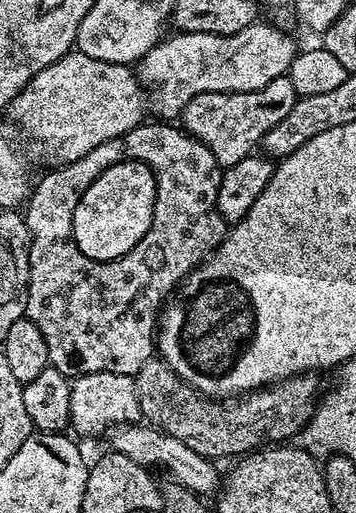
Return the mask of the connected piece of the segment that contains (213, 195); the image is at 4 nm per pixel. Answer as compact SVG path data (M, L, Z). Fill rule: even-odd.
M141 122L134 130L130 130L126 134L122 134L118 138L110 138L110 142L102 142L102 146L94 146L94 150L90 150L90 154L82 154L82 158L78 158L69 164L62 164L53 167L52 172L48 172L40 181L35 181L34 187L31 189L30 195L26 201L26 209L23 213L24 220L28 224L28 297L24 303L24 311L27 319L33 320L38 326L38 330L42 330L42 338L46 342L46 350L48 351L48 362L53 368L57 368L61 374L69 378L75 378L82 374L90 374L91 372L109 372L110 374L122 374L123 376L135 377L138 370L142 370L142 366L147 360L153 359L154 356L154 333L158 328L158 313L161 311L162 305L169 299L170 293L179 285L181 280L187 278L203 260L208 259L212 252L224 241L226 235L226 222L222 218L222 214L216 209L218 202L218 190L220 189L220 173L222 171L218 161L214 158L214 154L210 154L203 142L191 131L183 132L177 125L172 122L155 122L156 124L148 124L149 122ZM164 152L164 169L157 171L156 175L156 201L153 204L153 222L145 236L141 238L137 244L130 249L122 257L118 257L112 261L92 261L90 258L82 254L81 250L75 244L72 237L72 223L74 222L74 210L78 206L79 199L82 198L86 190L90 189L91 184L104 170L108 170L110 166L123 160L140 160L148 165L156 166L160 160L160 155Z

